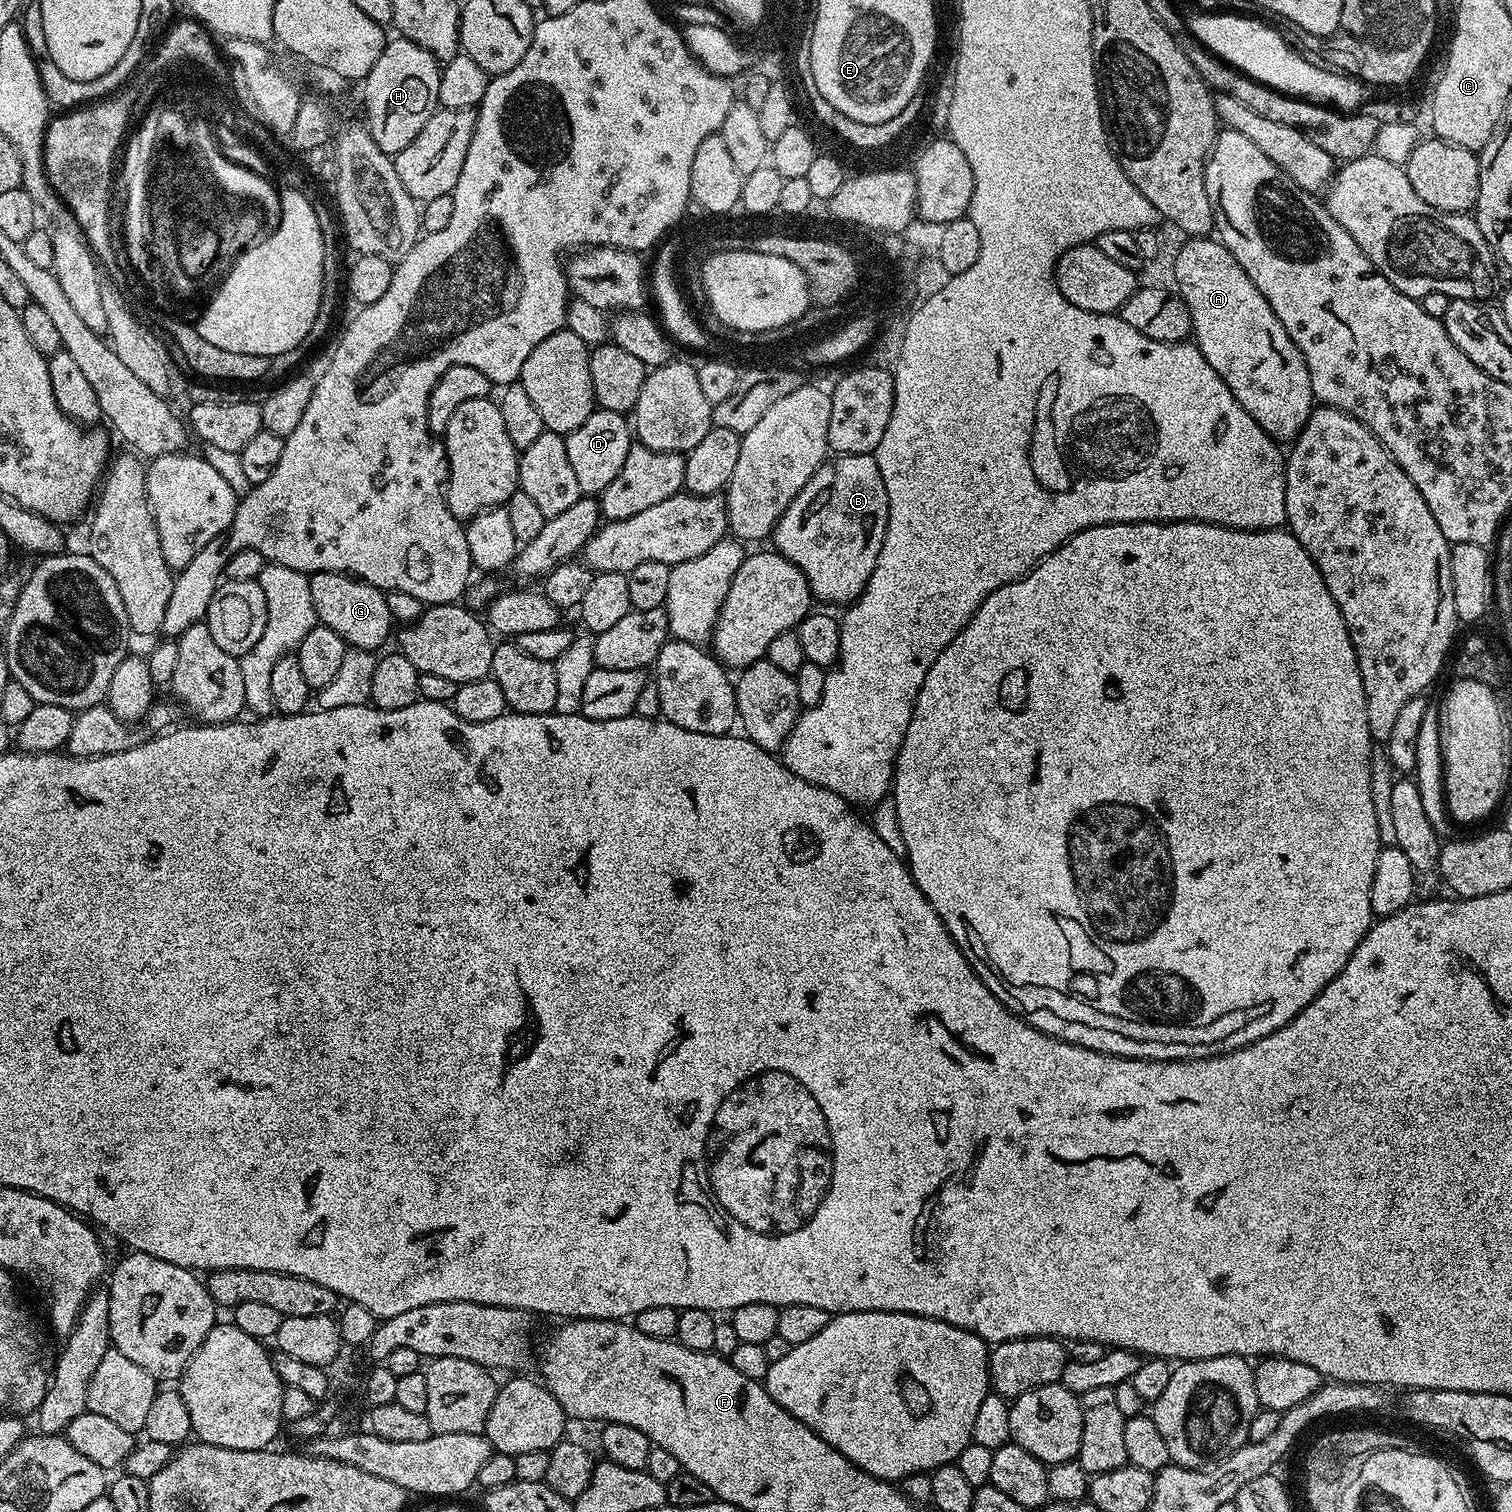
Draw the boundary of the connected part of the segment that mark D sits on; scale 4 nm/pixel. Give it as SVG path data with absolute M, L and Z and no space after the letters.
M597 407L590 418L578 426L578 430L564 436L564 441L581 493L599 494L606 490L606 486L610 486L610 482L614 482L614 474L618 474L618 470L622 470L626 463L626 454L630 454L634 443L634 432L625 413Z

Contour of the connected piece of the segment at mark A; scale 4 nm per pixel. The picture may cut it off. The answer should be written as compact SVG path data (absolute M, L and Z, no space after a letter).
M1188 238L1183 242L1176 252L1175 287L1190 310L1196 349L1268 436L1277 442L1295 440L1314 407L1310 374L1298 346L1278 322L1262 290L1250 282L1246 270L1219 239Z

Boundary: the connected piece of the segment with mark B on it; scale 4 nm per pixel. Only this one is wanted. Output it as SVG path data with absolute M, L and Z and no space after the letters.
M837 455L825 462L812 475L810 482L806 482L806 486L798 490L794 502L790 502L790 506L772 529L770 540L771 543L776 543L773 544L775 551L781 552L791 564L802 570L817 601L825 600L828 604L847 606L853 600L860 599L866 582L870 582L870 574L874 574L878 550L882 550L887 525L886 486L882 482L882 474L876 465L875 455Z

